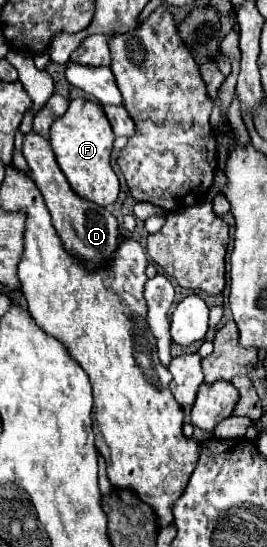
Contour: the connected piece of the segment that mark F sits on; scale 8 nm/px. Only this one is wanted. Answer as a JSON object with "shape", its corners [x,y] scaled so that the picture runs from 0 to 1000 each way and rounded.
{"shape":[[[273,181],[251,207],[213,218],[191,232],[191,269],[206,276],[213,298],[243,316],[266,346],[363,375],[416,375],[446,356],[446,327],[416,309],[416,272],[423,272],[423,239],[408,221],[393,218],[386,196],[356,185]]]}

